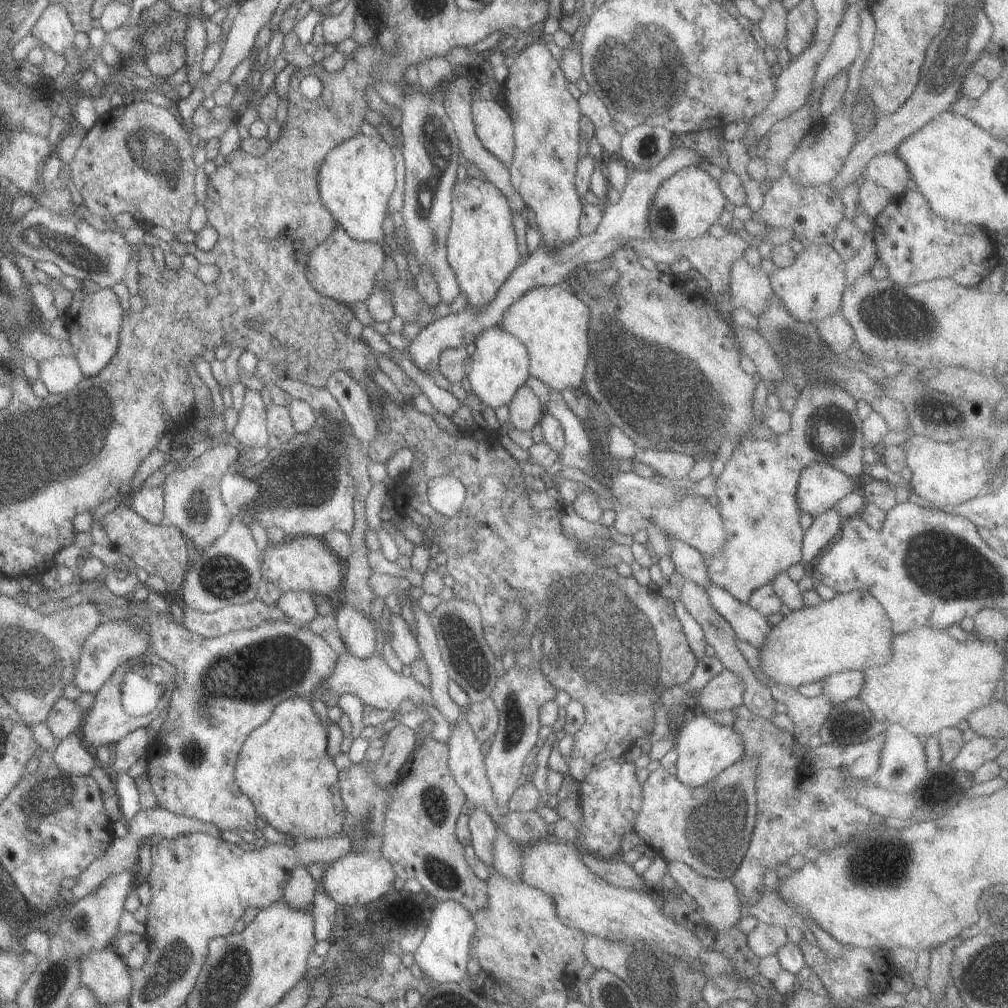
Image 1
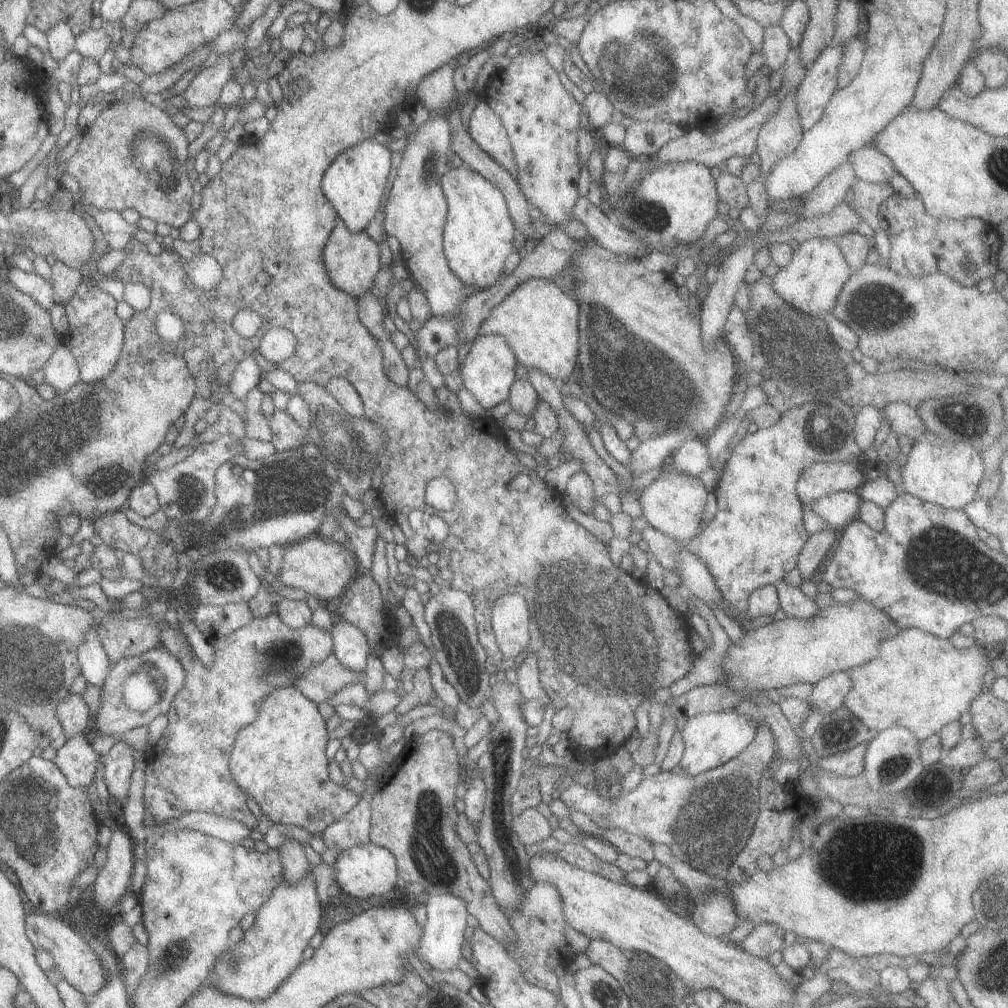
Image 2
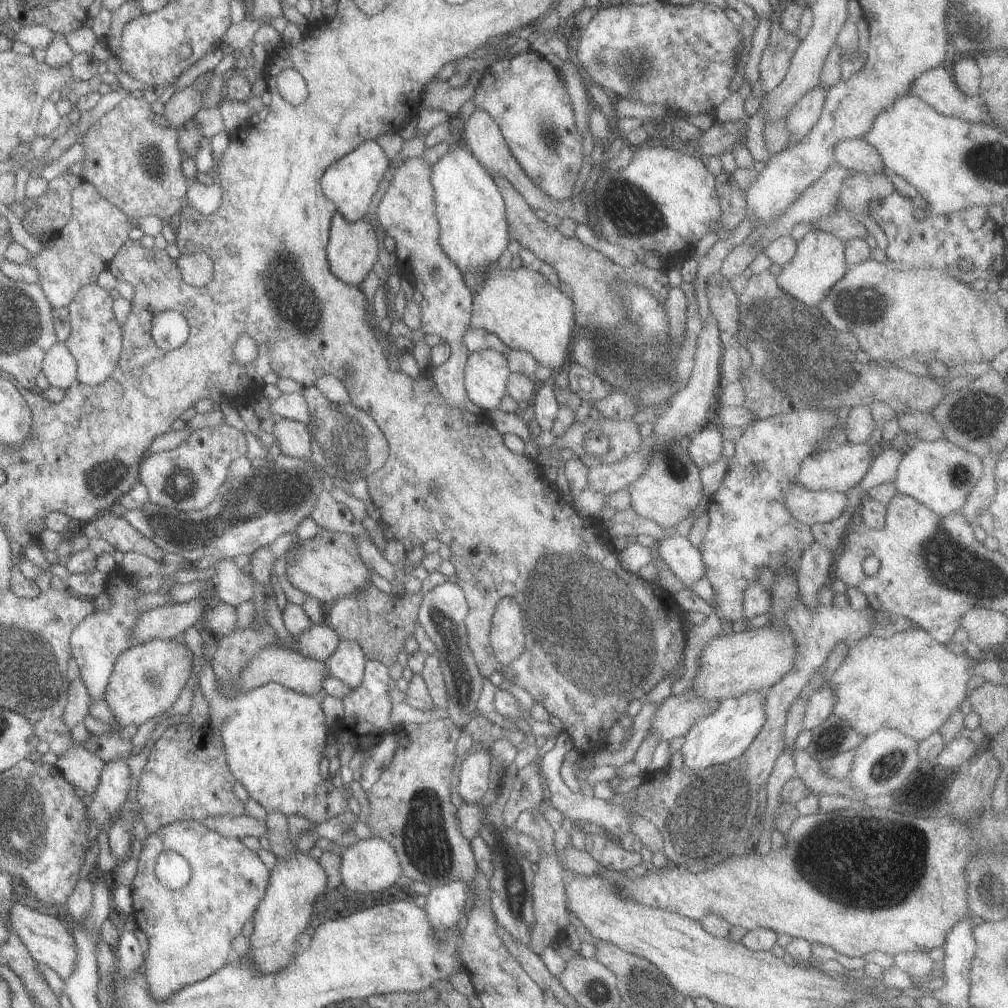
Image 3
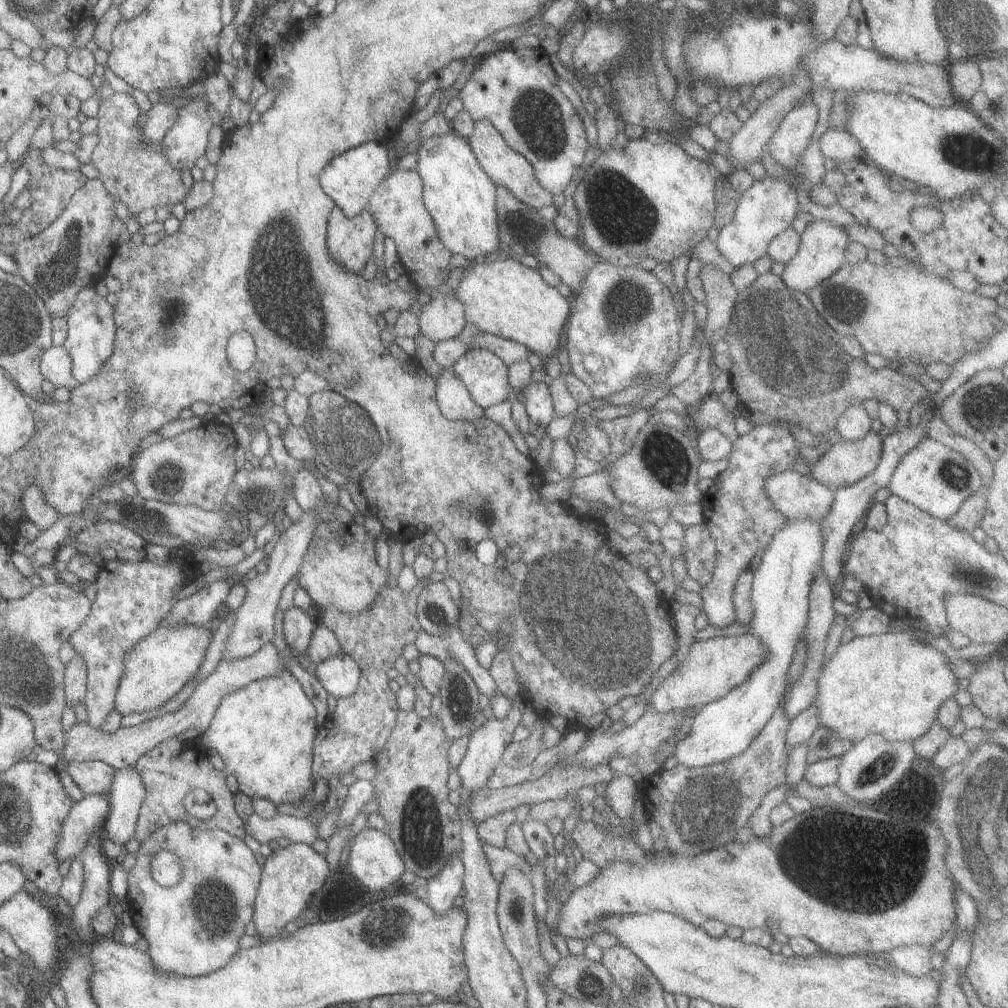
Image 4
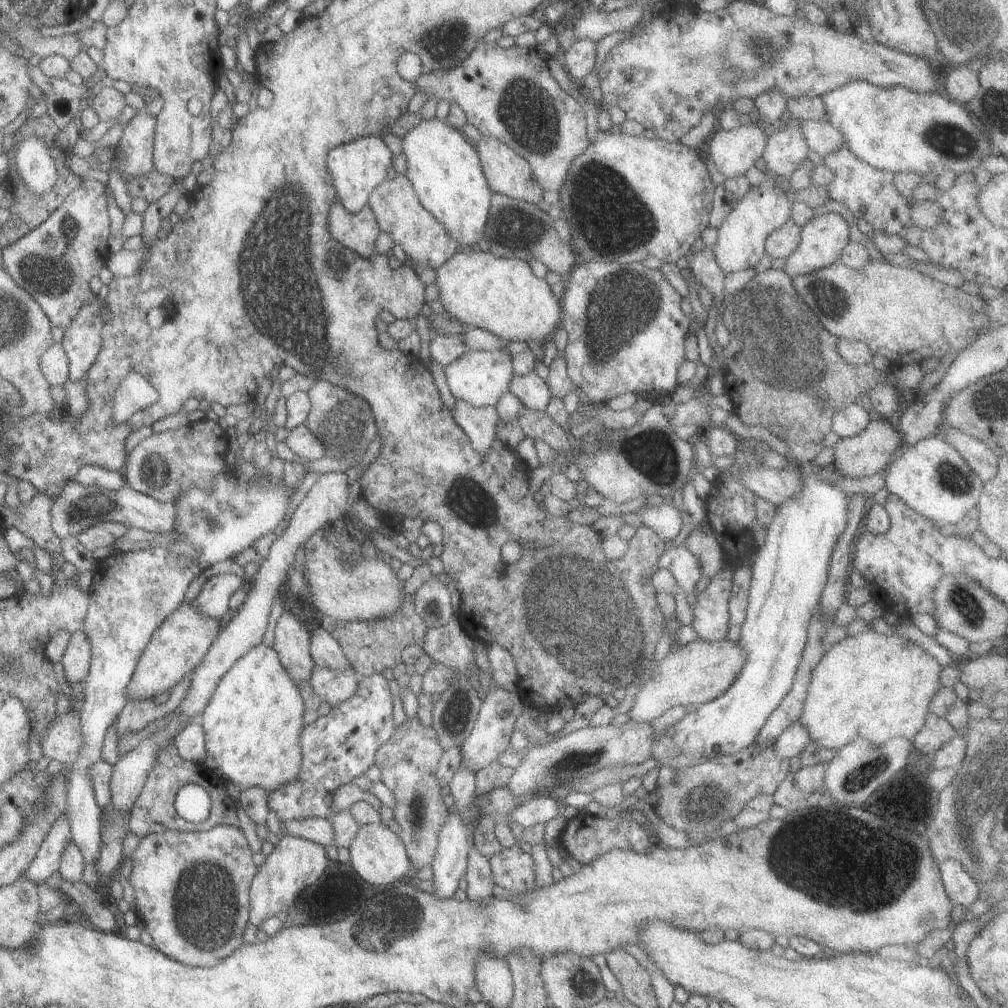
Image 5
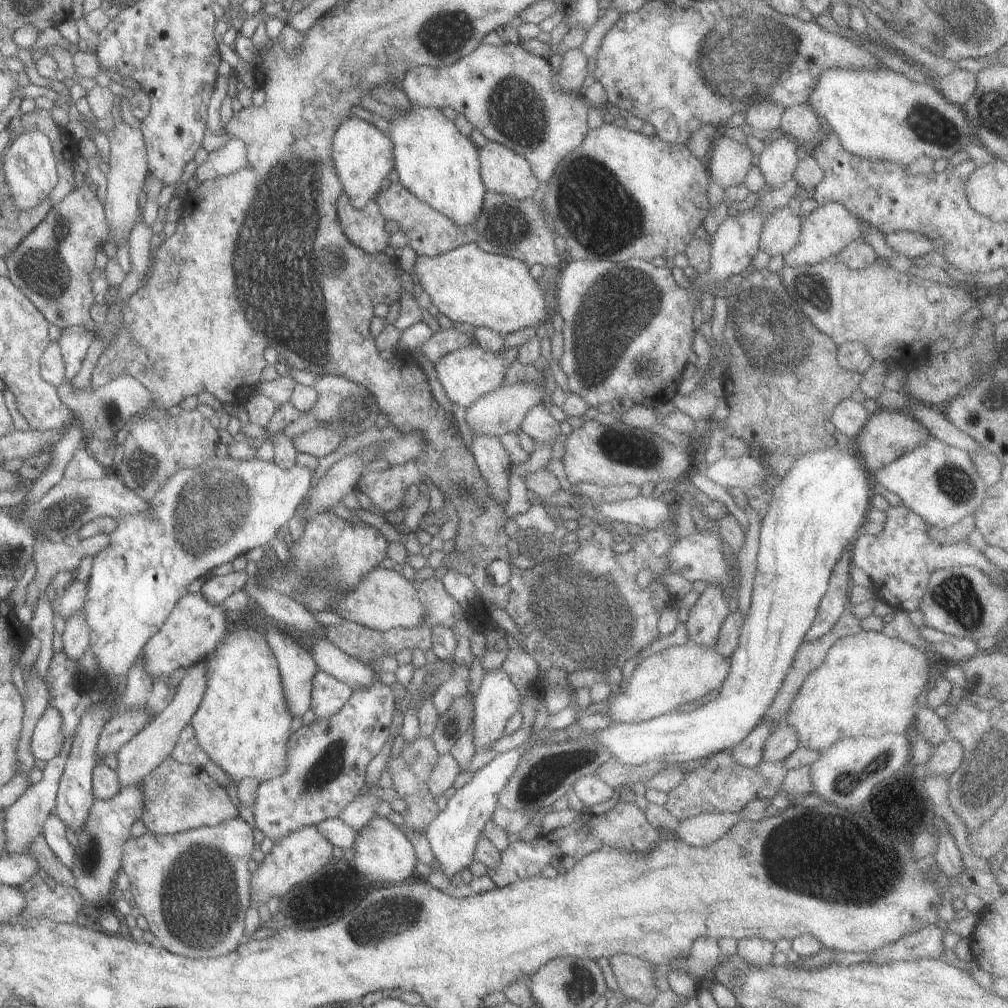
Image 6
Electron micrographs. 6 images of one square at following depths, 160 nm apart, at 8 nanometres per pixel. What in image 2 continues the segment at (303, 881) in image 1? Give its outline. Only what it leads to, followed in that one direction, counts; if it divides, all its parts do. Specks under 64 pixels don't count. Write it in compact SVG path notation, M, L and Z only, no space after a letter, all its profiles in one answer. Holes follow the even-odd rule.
M289 838L275 849L282 864L282 880L287 884L294 885L310 871L311 864L304 854L305 850L306 845Z

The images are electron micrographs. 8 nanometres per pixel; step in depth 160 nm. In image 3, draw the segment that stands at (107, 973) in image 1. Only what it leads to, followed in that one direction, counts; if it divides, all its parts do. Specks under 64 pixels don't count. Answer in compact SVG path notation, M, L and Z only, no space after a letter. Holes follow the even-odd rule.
M13 901L6 916L11 932L17 936L20 943L27 949L29 956L39 964L39 968L49 967L64 981L74 969L76 952L74 950L74 938L67 932L67 928L61 924L57 917L32 910L29 907Z

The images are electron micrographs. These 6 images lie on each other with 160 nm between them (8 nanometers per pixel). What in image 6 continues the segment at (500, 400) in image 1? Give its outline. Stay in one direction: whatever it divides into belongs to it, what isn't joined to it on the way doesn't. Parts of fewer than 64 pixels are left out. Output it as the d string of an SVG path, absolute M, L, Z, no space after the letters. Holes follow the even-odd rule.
M475 344L451 351L449 354L442 356L437 362L434 362L433 368L435 369L436 378L439 380L439 384L441 384L441 388L449 402L466 409L479 397L495 390L502 384L507 367L515 358L516 349L513 346L500 352L492 352L485 348L482 349Z

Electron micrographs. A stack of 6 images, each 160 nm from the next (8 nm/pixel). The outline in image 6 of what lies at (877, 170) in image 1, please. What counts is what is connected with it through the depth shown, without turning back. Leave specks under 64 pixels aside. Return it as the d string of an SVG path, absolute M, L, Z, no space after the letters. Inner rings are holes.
M806 102L786 107L778 128L783 135L789 135L795 140L801 140L803 144L810 143L814 146L822 141L826 131L822 121Z

